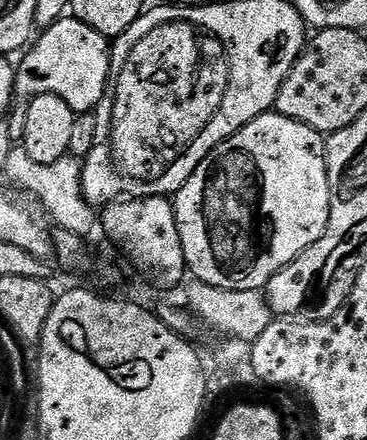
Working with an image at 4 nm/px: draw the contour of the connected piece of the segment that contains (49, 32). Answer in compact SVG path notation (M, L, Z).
M76 18L59 19L40 35L36 37L37 45L35 40L20 57L21 65L16 65L16 95L21 98L42 94L58 96L67 102L67 106L71 106L74 114L92 113L101 105L101 99L109 88L110 37L99 34L99 30L91 30L91 26Z

